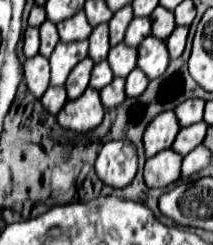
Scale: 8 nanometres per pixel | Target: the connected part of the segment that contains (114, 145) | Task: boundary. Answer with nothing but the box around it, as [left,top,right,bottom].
[95,140,137,188]

